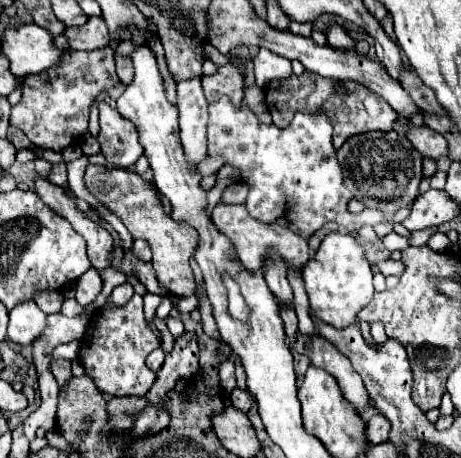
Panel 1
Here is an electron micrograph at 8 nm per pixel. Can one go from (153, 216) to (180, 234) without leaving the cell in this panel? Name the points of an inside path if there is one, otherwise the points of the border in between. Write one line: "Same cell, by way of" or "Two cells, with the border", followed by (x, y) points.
Same cell, by way of (166, 226)

